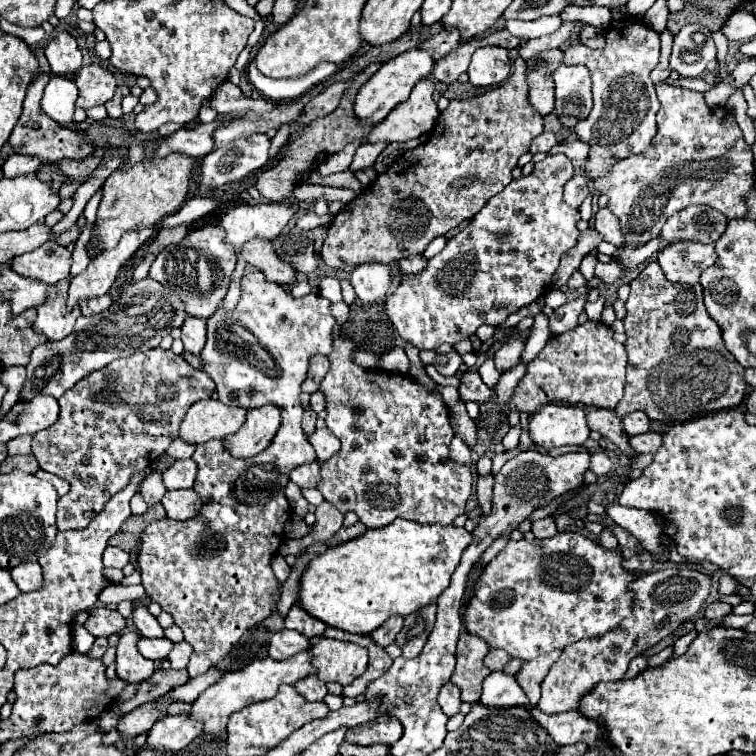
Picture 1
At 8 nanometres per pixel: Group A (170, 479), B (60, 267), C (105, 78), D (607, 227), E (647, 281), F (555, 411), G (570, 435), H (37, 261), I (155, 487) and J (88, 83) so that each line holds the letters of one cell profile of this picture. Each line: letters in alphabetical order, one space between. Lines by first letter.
A
B H
C J
D
E
F G
I

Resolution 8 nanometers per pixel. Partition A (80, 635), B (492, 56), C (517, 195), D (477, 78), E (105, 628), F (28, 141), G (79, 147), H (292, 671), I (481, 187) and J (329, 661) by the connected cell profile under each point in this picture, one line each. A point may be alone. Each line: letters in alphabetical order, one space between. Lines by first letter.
A
B D
C
E
F G
H
I
J

